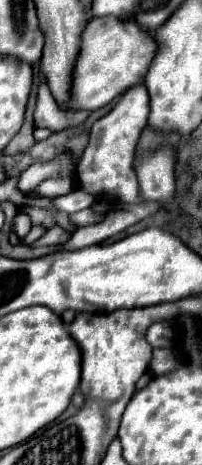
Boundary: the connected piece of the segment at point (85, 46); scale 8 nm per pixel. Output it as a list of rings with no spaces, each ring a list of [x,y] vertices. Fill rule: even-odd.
[[[93,17],[81,35],[81,49],[71,73],[71,99],[67,101],[67,109],[101,109],[109,101],[119,97],[123,89],[129,89],[135,83],[143,81],[155,51],[155,41],[151,39],[153,37],[141,31],[135,21],[121,21],[115,17]]]

